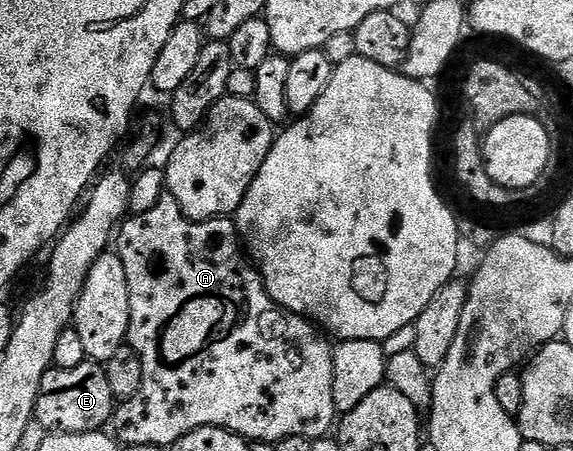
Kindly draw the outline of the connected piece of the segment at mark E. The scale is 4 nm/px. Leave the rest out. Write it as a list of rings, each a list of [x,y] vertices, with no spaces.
[[[87,360],[80,367],[51,367],[38,392],[34,416],[50,433],[97,433],[111,424],[116,408],[108,375],[99,362]]]

